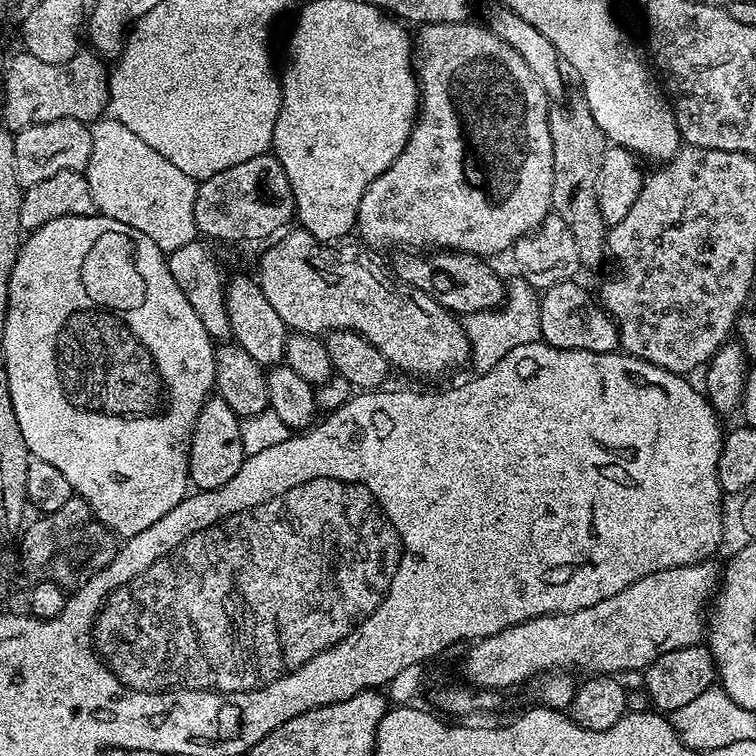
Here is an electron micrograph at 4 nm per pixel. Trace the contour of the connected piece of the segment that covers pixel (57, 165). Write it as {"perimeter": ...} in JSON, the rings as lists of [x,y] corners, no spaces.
{"perimeter":[[[58,118],[58,122],[42,122],[38,126],[26,126],[15,133],[14,166],[18,170],[21,189],[51,178],[62,170],[79,172],[87,166],[91,152],[91,127],[83,120]]]}

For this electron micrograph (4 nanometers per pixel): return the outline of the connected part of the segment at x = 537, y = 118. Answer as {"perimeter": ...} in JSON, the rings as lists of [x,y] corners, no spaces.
{"perimeter":[[[465,22],[463,24],[425,24],[419,29],[420,40],[418,36],[418,83],[422,89],[422,99],[420,101],[420,111],[415,126],[412,128],[410,138],[406,142],[406,146],[402,150],[402,154],[398,154],[398,158],[394,158],[386,171],[378,174],[378,178],[374,178],[374,182],[370,182],[370,186],[366,190],[366,194],[362,194],[362,202],[358,206],[358,214],[356,215],[356,228],[360,232],[359,239],[363,241],[369,249],[376,248],[396,248],[392,250],[447,250],[449,252],[468,252],[472,256],[481,258],[493,258],[499,252],[507,253],[512,245],[517,244],[523,236],[533,232],[541,222],[552,212],[552,179],[554,178],[554,154],[552,153],[552,143],[550,142],[550,126],[548,125],[548,113],[550,111],[550,101],[546,90],[542,90],[542,82],[538,82],[538,78],[534,74],[534,70],[530,70],[530,66],[526,66],[526,61],[518,54],[518,50],[514,50],[506,42],[502,42],[502,38],[498,38],[483,23],[472,24],[473,22]]]}

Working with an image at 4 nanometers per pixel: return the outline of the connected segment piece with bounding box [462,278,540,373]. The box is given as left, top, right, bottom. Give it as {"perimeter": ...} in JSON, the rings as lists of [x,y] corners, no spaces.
{"perimeter":[[[523,278],[509,279],[506,284],[506,295],[503,304],[498,308],[482,310],[481,312],[465,312],[462,316],[462,323],[468,341],[472,343],[471,367],[476,367],[477,373],[488,372],[498,361],[506,358],[510,350],[518,350],[518,346],[535,344],[540,340],[540,302],[538,299],[537,289],[529,286]]]}

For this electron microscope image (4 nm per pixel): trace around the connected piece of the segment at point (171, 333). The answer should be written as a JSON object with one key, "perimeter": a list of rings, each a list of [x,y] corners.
{"perimeter":[[[97,214],[95,216],[59,216],[43,224],[41,228],[33,228],[27,233],[26,239],[20,245],[18,262],[14,262],[14,270],[10,274],[10,302],[6,314],[6,374],[10,374],[10,398],[14,398],[14,414],[18,414],[18,426],[22,430],[22,438],[26,438],[29,453],[37,460],[50,462],[50,466],[58,466],[58,470],[62,470],[66,482],[70,482],[73,493],[88,503],[93,517],[109,532],[120,538],[142,534],[142,530],[154,526],[154,522],[158,522],[158,518],[170,514],[170,510],[174,510],[174,506],[178,506],[178,502],[182,502],[184,497],[189,495],[188,451],[192,445],[192,435],[194,426],[198,422],[198,414],[208,397],[213,395],[216,387],[216,348],[212,337],[208,335],[206,326],[202,326],[202,318],[198,318],[198,314],[194,314],[194,306],[190,306],[186,294],[182,294],[182,290],[178,290],[178,282],[174,282],[174,274],[170,274],[168,269],[166,253],[140,230],[115,221],[114,218]]]}

